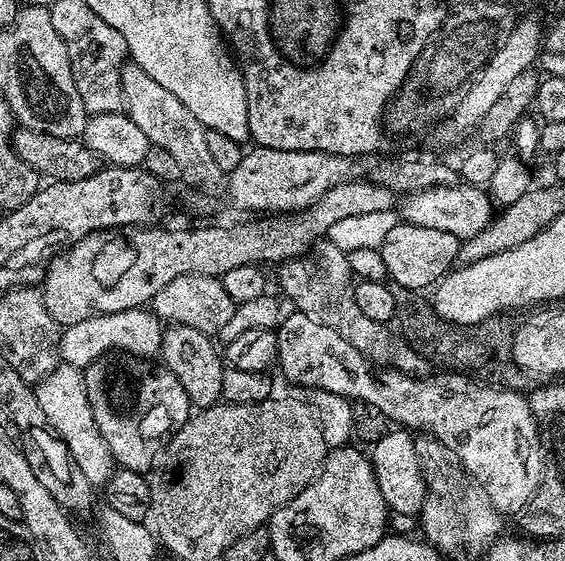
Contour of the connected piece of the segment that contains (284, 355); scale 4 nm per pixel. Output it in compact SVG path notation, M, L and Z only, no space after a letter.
M306 313L290 314L275 330L275 365L291 384L302 385L305 391L329 391L354 403L366 401L379 407L394 426L424 431L443 443L447 451L455 453L502 515L520 514L537 494L547 468L547 453L524 396L513 393L517 391L512 388L494 387L463 373L437 371L423 377L408 377L400 369L390 367L377 374L369 358L351 347L339 331L311 319Z

